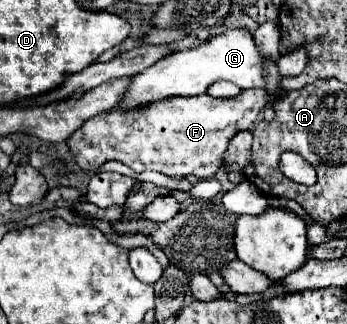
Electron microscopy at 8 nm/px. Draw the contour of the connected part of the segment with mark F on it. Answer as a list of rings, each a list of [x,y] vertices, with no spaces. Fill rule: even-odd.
[[[263,22],[253,38],[259,54],[263,56],[263,88],[241,90],[241,94],[235,98],[211,98],[209,94],[201,94],[195,98],[167,98],[163,102],[155,102],[131,112],[113,108],[111,112],[97,114],[97,118],[89,118],[67,140],[75,162],[83,170],[95,170],[109,160],[117,160],[127,164],[135,172],[157,170],[167,176],[211,178],[221,168],[221,158],[227,150],[229,140],[241,128],[253,128],[261,108],[271,98],[285,94],[281,86],[281,72],[277,68],[279,26],[275,22]]]

